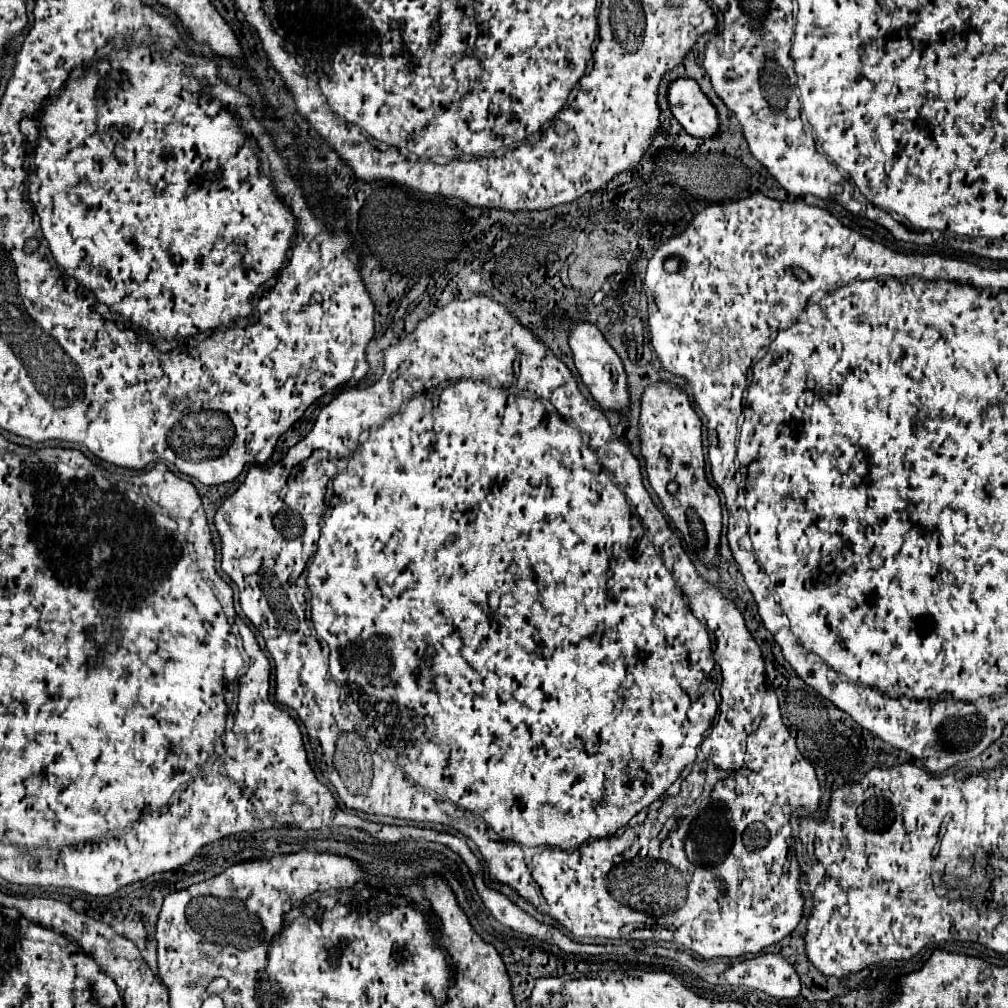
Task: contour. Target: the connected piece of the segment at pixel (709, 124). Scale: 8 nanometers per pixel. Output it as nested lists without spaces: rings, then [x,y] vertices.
[[[679,78],[669,86],[673,116],[693,138],[711,140],[719,136],[719,116],[715,106],[691,78]]]

